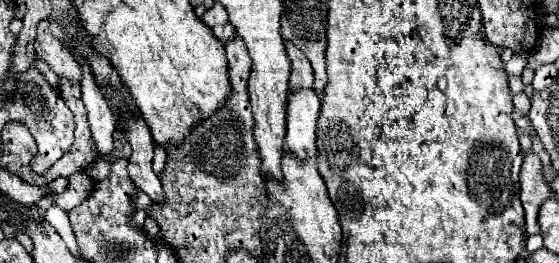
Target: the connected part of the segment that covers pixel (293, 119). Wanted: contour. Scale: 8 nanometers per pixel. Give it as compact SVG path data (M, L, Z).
M288 88L286 100L286 148L300 160L316 158L318 94L312 88Z

